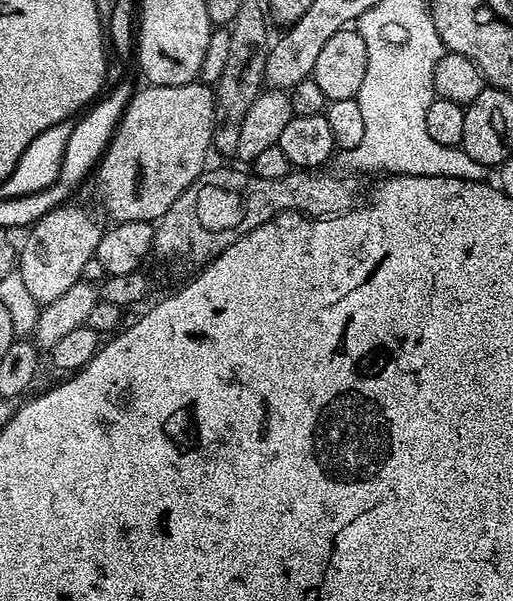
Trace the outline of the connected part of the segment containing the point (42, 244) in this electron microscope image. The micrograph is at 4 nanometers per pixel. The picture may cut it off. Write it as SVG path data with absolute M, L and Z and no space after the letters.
M64 204L47 212L36 223L28 227L29 235L25 243L19 246L19 257L16 259L16 269L23 276L23 285L27 292L35 296L39 304L59 300L67 288L81 281L83 264L96 255L103 226L97 223L97 218L85 206Z

